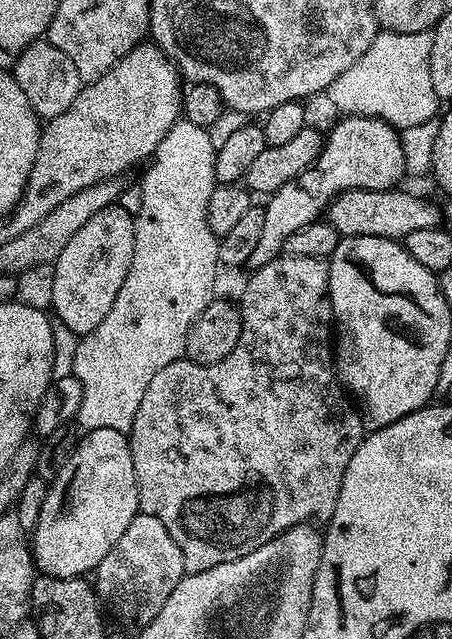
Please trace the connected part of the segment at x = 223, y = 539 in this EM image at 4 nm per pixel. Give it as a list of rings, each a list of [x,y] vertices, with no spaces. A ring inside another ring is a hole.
[[[282,253],[277,259],[257,268],[253,274],[242,291],[242,332],[240,341],[236,341],[236,349],[232,349],[232,353],[228,353],[224,361],[212,365],[191,363],[185,357],[172,361],[172,365],[164,365],[164,369],[160,369],[160,373],[156,373],[156,377],[148,381],[148,389],[144,389],[144,401],[140,401],[140,409],[136,409],[136,421],[132,421],[132,429],[128,432],[138,486],[138,506],[145,514],[155,515],[164,525],[164,529],[172,533],[172,541],[176,541],[184,557],[186,573],[207,571],[221,563],[239,559],[252,549],[263,547],[289,527],[309,520],[310,514],[325,499],[337,499],[344,473],[364,438],[362,416],[357,406],[348,398],[336,374],[336,359],[332,354],[330,268],[327,260]]]

